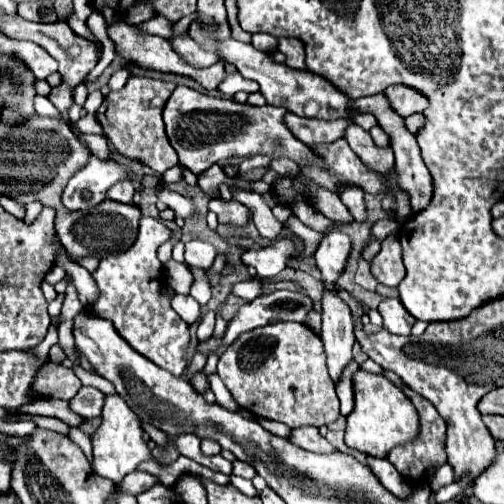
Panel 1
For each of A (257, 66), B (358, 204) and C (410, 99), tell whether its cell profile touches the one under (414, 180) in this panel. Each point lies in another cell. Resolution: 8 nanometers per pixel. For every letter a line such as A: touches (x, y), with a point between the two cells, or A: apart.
A: touches (360, 113)
B: apart
C: touches (391, 108)

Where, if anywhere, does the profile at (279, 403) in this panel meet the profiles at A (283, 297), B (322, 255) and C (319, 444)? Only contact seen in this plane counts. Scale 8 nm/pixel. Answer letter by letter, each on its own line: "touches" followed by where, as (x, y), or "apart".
A: touches (259, 328)
B: apart
C: touches (306, 425)

